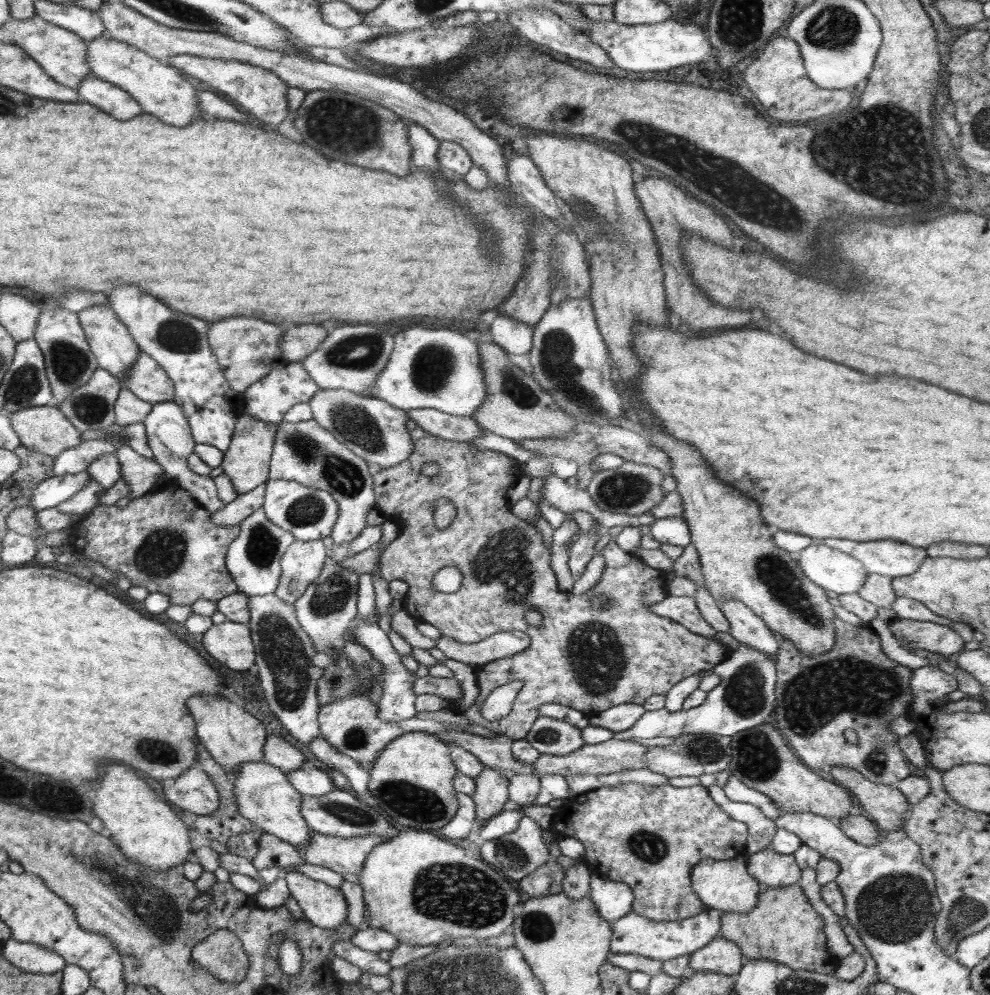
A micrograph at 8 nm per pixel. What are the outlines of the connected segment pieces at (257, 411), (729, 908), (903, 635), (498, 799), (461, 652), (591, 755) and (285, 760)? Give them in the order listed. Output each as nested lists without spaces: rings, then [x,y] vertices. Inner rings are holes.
[[[299,362],[278,364],[268,375],[250,385],[243,392],[244,412],[262,422],[279,423],[284,415],[298,403],[307,403],[320,390],[319,386],[302,368]]]
[[[744,854],[730,860],[703,859],[691,872],[691,887],[707,908],[726,912],[750,912],[758,902],[762,884],[747,871],[747,857]]]
[[[895,618],[888,628],[898,639],[906,639],[915,649],[935,652],[945,657],[956,657],[965,642],[952,628],[932,621]]]
[[[487,767],[476,776],[475,792],[472,795],[475,802],[476,821],[490,820],[504,808],[508,802],[509,779],[502,776],[496,768]]]
[[[519,630],[497,632],[484,640],[474,644],[464,644],[460,641],[452,641],[441,635],[436,638],[437,646],[448,658],[463,662],[468,666],[481,667],[487,662],[496,661],[499,658],[512,656],[528,648],[530,637]]]
[[[612,738],[601,744],[584,744],[580,749],[565,756],[540,753],[539,758],[533,763],[533,772],[540,778],[545,774],[561,774],[566,777],[567,774],[610,774],[630,769],[640,770],[647,768],[644,755],[646,755],[646,747],[642,744]]]
[[[274,732],[266,738],[263,762],[271,764],[288,774],[309,761],[302,751],[291,746],[286,739],[279,738],[277,733]]]

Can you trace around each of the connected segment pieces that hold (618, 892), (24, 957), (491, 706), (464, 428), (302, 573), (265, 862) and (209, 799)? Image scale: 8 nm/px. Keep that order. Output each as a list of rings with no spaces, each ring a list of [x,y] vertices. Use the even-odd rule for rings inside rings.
[[[592,873],[589,887],[591,892],[587,897],[595,902],[595,907],[604,920],[611,922],[632,911],[634,895],[626,882],[616,882]]]
[[[13,938],[2,944],[1,955],[18,968],[34,974],[54,974],[68,969],[64,958],[57,952],[32,942],[18,942]]]
[[[516,680],[492,690],[480,710],[482,717],[488,721],[506,718],[511,712],[515,698],[522,687],[521,680]]]
[[[414,409],[407,415],[422,430],[446,440],[469,442],[486,434],[472,416],[452,416],[434,409]]]
[[[296,540],[282,555],[281,575],[273,592],[280,600],[294,604],[321,573],[328,549],[320,540]]]
[[[262,833],[258,839],[258,846],[258,854],[252,860],[252,865],[257,870],[270,866],[286,868],[306,864],[298,847],[280,840],[277,836]]]
[[[196,766],[181,772],[180,776],[162,781],[163,800],[176,804],[192,814],[207,815],[220,806],[219,794],[203,769]]]

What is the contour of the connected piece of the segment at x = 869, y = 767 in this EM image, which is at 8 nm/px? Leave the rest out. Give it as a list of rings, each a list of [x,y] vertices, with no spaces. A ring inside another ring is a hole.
[[[836,616],[834,624],[836,635],[834,646],[828,652],[815,654],[814,656],[803,654],[803,652],[800,652],[787,638],[781,638],[781,643],[775,660],[777,668],[777,683],[775,686],[775,709],[773,710],[772,717],[776,719],[776,728],[778,728],[779,734],[784,738],[785,744],[800,758],[802,763],[807,765],[808,768],[816,768],[816,770],[820,770],[820,767],[829,768],[830,766],[853,768],[860,772],[866,780],[872,781],[872,783],[893,786],[898,781],[911,776],[910,769],[908,769],[908,762],[906,762],[907,758],[897,745],[897,739],[899,739],[899,736],[892,733],[890,726],[891,721],[897,720],[897,718],[901,716],[910,716],[909,710],[911,709],[913,692],[911,691],[909,684],[912,676],[912,669],[896,663],[896,661],[890,659],[882,651],[882,648],[880,647],[880,639],[869,624],[863,626],[852,626]],[[846,730],[854,730],[854,732],[856,732],[856,736],[858,736],[858,743],[856,743],[856,745],[848,744],[846,737],[844,737],[844,732],[846,732]]]

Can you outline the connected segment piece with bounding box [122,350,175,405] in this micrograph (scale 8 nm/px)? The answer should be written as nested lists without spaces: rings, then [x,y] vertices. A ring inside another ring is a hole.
[[[141,350],[132,369],[124,375],[122,386],[151,405],[173,401],[175,397],[175,388],[168,374],[156,360]]]

